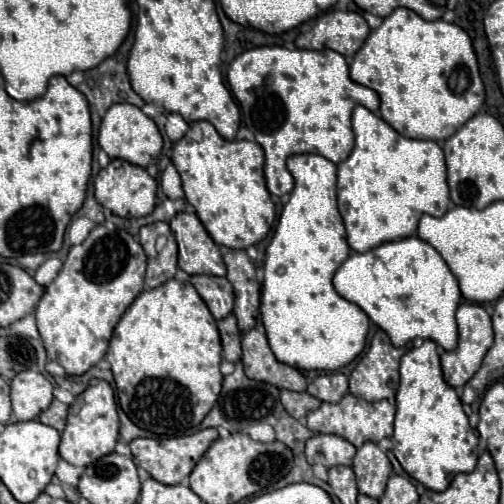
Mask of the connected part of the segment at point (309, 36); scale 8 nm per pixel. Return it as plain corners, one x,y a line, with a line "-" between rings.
328,11
314,19
310,29
299,33
295,45
300,49
318,51
328,47
346,59
352,59
352,55
364,45
368,33
370,27
360,13

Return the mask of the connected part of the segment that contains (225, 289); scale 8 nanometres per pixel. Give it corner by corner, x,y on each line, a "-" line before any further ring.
192,275
190,283
196,287
204,303
208,305
210,313
216,319
224,319
232,313
234,307
234,291
226,277
214,277
214,275

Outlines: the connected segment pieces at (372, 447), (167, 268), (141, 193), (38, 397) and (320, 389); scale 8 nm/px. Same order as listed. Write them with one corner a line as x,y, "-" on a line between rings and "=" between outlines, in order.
364,443
356,451
352,469
356,473
360,493
374,499
380,499
384,495
388,477
392,473
392,465
386,453
382,453
376,443
=
164,221
144,225
140,229
140,245
147,257
145,287
154,289
174,277
178,269
178,247
170,225
=
112,159
108,167
104,167
98,177
94,179
94,189
96,189
96,201
110,209
114,215
120,217
146,217
154,211
156,205
156,189
158,183
146,173
144,167
132,165
124,159
=
20,371
10,381
12,411
18,421
38,419
42,411
52,403
52,383
38,371
=
322,373
308,385
308,393
320,401
338,403
348,393
348,377
342,373

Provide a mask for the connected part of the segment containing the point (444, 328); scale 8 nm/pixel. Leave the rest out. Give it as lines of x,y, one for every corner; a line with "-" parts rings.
416,235
382,243
366,253
352,253
336,271
334,289
382,327
394,347
402,347
416,337
430,339
446,351
458,343
454,319
462,299
458,279
440,253

